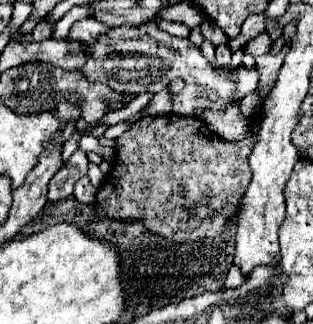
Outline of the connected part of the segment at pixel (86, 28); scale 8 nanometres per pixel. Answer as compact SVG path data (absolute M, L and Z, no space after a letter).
M88 18L88 20L80 20L80 24L74 24L74 26L70 28L68 36L64 36L64 40L80 40L80 42L84 42L84 44L90 44L90 42L96 40L98 34L102 34L102 32L106 32L106 30L108 30L108 28L106 28L104 24Z

